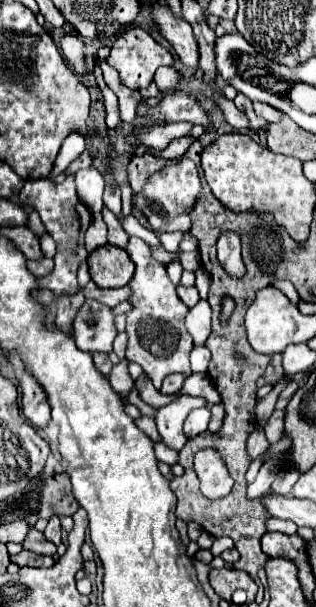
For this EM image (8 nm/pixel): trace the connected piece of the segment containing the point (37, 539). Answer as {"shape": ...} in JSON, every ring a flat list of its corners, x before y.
{"shape":[[31,528,31,532,27,534,27,540,23,542,23,548,25,550,31,550,35,554,49,554,49,556,53,556,57,552,57,546,53,542,49,542,43,536,43,532,39,532,35,528]]}

